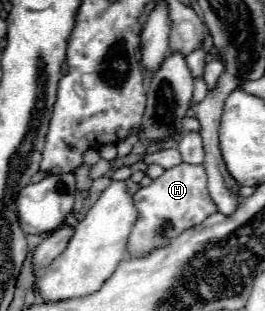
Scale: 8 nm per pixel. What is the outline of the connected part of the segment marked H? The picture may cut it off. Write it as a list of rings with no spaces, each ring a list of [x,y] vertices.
[[[180,163],[172,169],[166,169],[148,187],[140,187],[134,193],[134,205],[138,209],[138,221],[128,241],[128,251],[132,257],[144,257],[154,249],[164,247],[182,231],[202,223],[210,213],[216,213],[216,207],[208,195],[204,167],[190,163]]]

